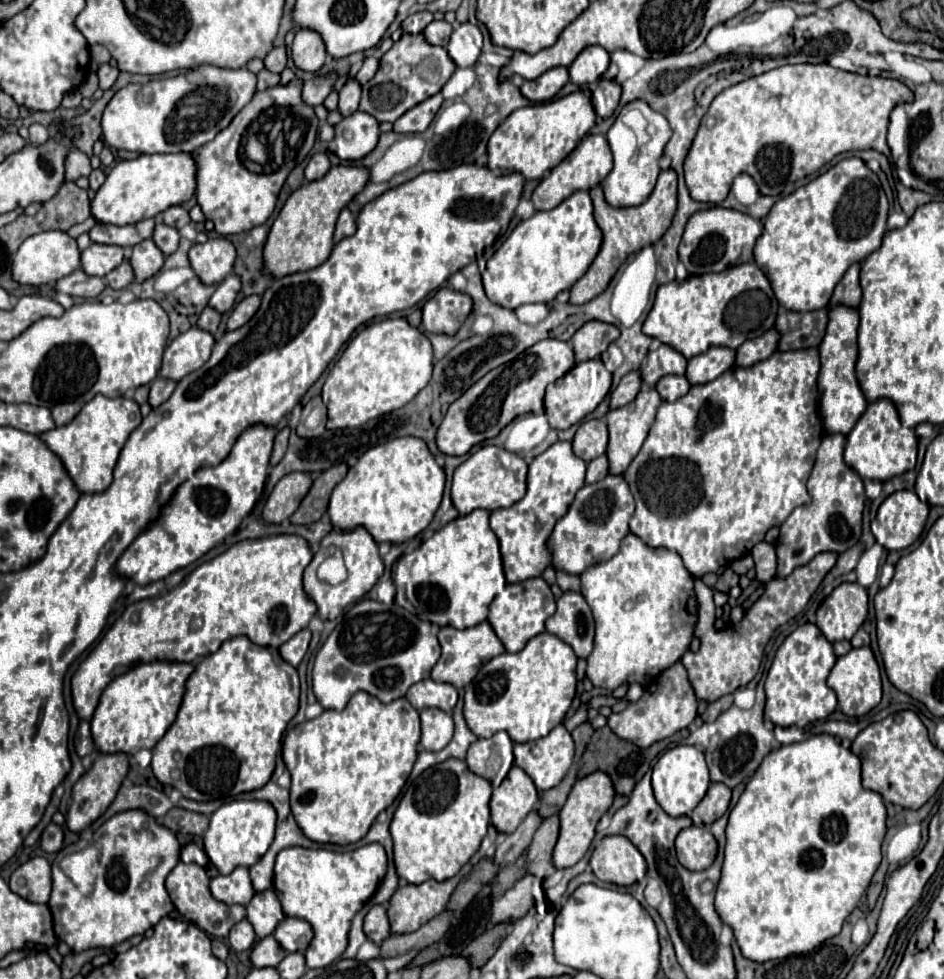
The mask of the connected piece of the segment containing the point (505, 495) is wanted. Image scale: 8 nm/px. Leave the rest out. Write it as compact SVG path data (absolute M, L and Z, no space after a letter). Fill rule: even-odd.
M483 445L455 469L451 499L457 511L461 515L467 515L473 509L495 511L501 507L509 507L515 501L523 499L525 491L527 491L527 463L523 461L523 457L509 453L503 447Z

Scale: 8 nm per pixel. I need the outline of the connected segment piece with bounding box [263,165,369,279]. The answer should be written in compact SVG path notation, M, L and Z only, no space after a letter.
M331 167L323 179L301 185L291 193L283 209L279 211L263 247L263 273L281 279L291 273L309 271L321 265L333 249L333 229L341 209L365 187L365 167Z

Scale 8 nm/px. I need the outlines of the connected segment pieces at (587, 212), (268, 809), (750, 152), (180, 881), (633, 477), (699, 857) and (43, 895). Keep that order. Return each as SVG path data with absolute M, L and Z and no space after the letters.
M575 191L559 207L551 211L537 211L531 219L521 221L511 231L511 235L487 261L487 269L481 274L485 293L493 303L503 305L507 309L517 309L519 305L525 305L525 303L549 303L557 297L557 293L571 289L575 281L583 277L583 273L589 269L589 265L597 257L601 243L603 243L603 233L593 217L591 197L587 191Z
M237 799L225 803L211 815L209 829L203 835L205 853L221 875L229 875L237 865L251 867L269 849L275 837L275 821L277 821L277 813L269 801Z
M829 63L783 65L757 77L749 77L747 81L727 87L711 103L685 157L685 183L695 201L721 203L739 173L751 175L761 195L779 195L787 181L797 181L817 173L839 153L853 149L877 149L891 157L891 149L887 145L889 113L895 105L911 101L911 97L911 89L897 79L849 73L835 69Z
M179 861L177 867L169 873L165 885L167 885L167 891L169 891L177 911L183 915L183 919L195 923L197 927L201 927L210 937L227 938L233 925L237 925L239 921L243 921L247 917L243 905L225 905L225 903L217 901L211 895L211 891L209 891L209 877L207 877L205 869L195 865L195 863Z
M815 347L799 349L799 351L775 351L769 359L759 361L751 367L733 367L727 373L719 375L711 383L693 385L689 389L689 393L685 397L681 397L679 401L673 401L673 403L663 401L657 409L655 423L653 423L641 451L631 461L627 471L623 473L625 481L631 487L635 503L637 503L637 509L629 521L631 533L641 537L651 547L665 547L665 549L677 551L681 555L687 571L695 577L703 577L705 573L715 573L719 567L725 567L725 565L733 563L735 559L741 559L743 555L747 555L753 549L753 545L763 541L765 533L771 527L779 527L793 513L793 509L797 509L801 505L809 505L811 495L807 491L807 481L813 471L817 449L825 437L823 419L819 415L819 393L817 393L819 369L821 369L821 361L819 361L819 351Z
M695 825L679 833L675 847L677 847L679 863L691 871L707 869L717 855L717 841L711 835L711 831L695 827Z
M33 857L11 873L11 891L27 901L47 903L53 889L51 865L45 857Z

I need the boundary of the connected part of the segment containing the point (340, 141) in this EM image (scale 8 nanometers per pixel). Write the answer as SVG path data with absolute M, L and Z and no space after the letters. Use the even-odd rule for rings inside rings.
M363 111L341 119L335 125L335 137L329 141L329 151L343 161L357 161L371 153L379 139L379 121Z

